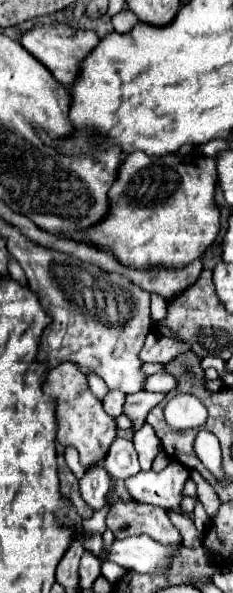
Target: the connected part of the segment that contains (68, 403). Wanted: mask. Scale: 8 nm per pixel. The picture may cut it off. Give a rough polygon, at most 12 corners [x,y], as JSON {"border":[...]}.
{"border":[[72,362],[48,372],[58,442],[80,464],[106,458],[118,430]]}

